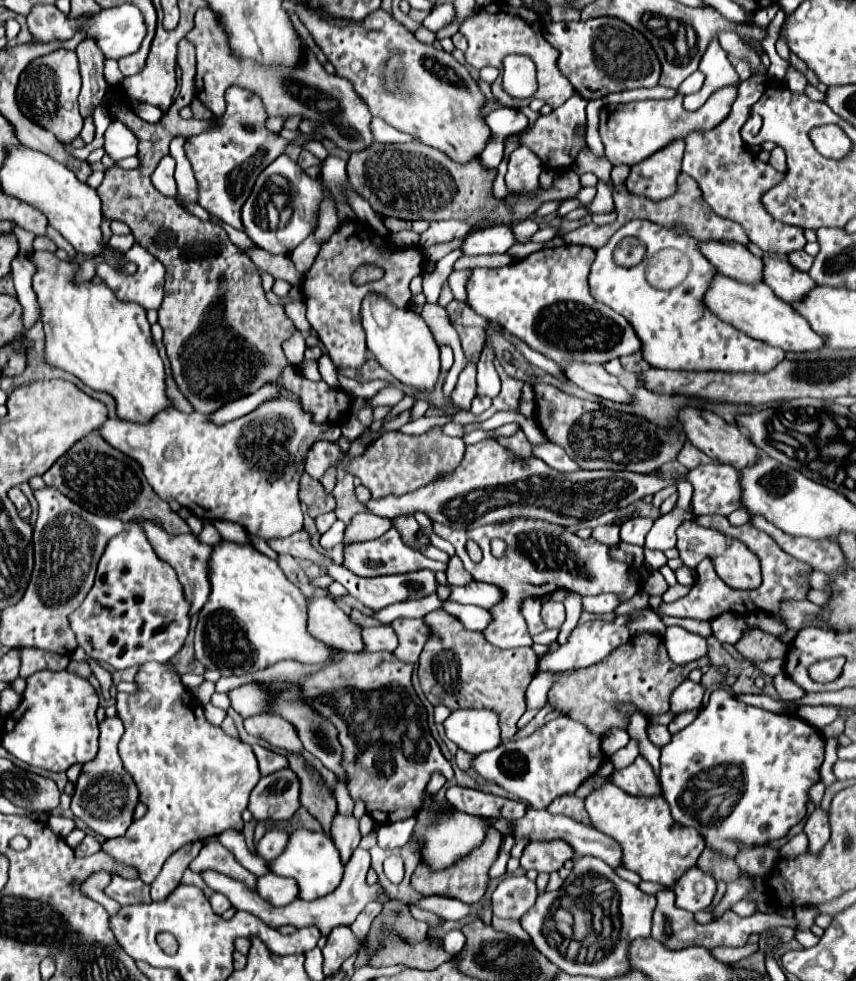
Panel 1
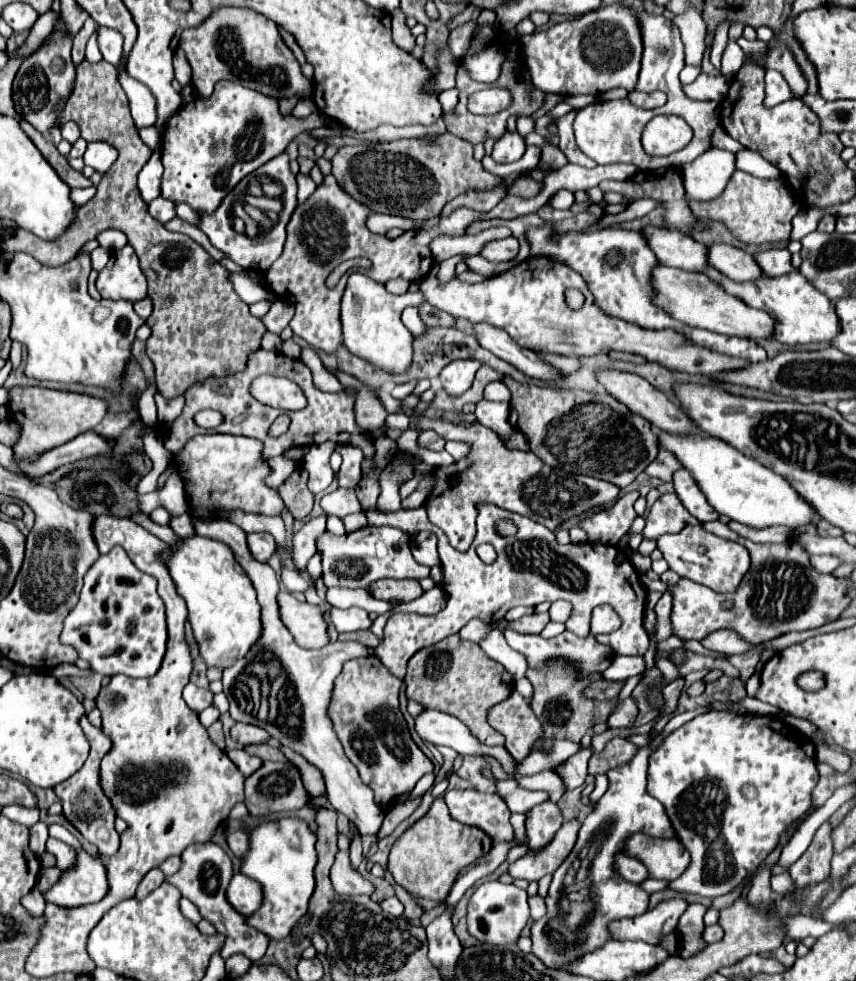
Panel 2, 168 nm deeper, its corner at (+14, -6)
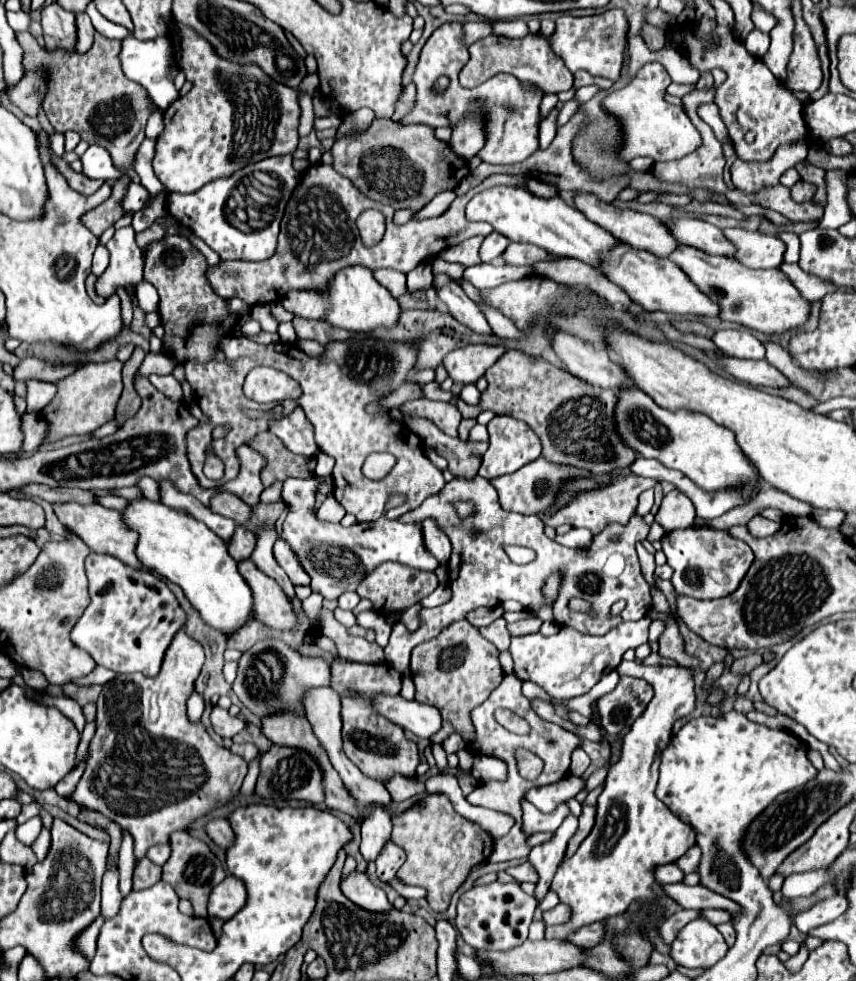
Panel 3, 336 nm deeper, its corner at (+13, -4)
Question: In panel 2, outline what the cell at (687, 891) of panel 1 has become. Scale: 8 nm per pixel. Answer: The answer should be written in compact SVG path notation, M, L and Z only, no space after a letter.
M681 897L661 901L643 915L613 921L613 925L609 925L609 937L617 941L645 941L649 945L661 945L661 937L675 931L685 909L687 903Z

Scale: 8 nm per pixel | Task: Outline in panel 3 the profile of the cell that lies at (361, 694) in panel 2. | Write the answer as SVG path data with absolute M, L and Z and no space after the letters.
M334 659L332 661L332 689L340 695L342 703L342 739L344 739L344 753L358 769L380 783L386 783L394 775L414 777L416 767L420 765L418 745L406 739L400 727L378 727L378 713L374 711L372 699L378 693L384 695L398 695L400 693L400 673L394 671L388 663L356 663L348 659Z

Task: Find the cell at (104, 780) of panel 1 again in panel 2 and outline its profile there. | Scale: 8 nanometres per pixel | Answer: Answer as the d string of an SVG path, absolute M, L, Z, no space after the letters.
M83 715L79 719L79 725L81 725L81 729L83 729L89 745L91 745L89 757L87 757L85 765L73 777L65 779L61 785L55 787L55 795L59 797L59 801L63 805L63 815L81 831L81 835L87 841L95 843L99 847L101 855L111 857L119 849L119 833L113 827L113 823L115 823L115 811L109 805L109 799L105 797L105 793L101 791L101 785L99 785L99 763L101 763L103 755L111 749L111 743L109 743L109 737L105 737L101 729L95 729L87 721L87 715Z

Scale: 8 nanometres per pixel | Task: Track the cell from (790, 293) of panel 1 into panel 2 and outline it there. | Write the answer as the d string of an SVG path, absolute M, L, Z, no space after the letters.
M729 243L707 245L707 261L711 263L711 267L721 271L729 279L741 281L741 283L755 281L757 277L765 275L749 253L745 253L739 247L733 247Z

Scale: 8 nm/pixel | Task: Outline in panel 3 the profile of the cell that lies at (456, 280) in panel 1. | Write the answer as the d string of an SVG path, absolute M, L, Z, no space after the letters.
M478 263L466 267L464 279L474 287L496 287L506 281L516 281L530 275L530 267L512 267L506 263Z

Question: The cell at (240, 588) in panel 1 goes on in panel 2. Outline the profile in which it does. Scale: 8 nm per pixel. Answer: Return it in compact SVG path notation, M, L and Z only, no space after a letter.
M179 537L161 555L161 561L175 581L177 593L185 599L189 621L201 649L201 657L209 667L229 667L241 659L261 635L257 593L233 557L233 551L209 537Z

